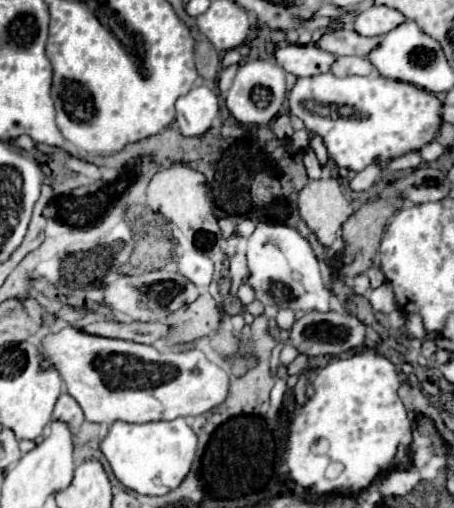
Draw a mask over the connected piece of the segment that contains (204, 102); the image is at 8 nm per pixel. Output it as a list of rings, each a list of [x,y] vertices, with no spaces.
[[[210,86],[192,88],[176,100],[176,124],[184,136],[206,134],[218,116],[218,96]]]

